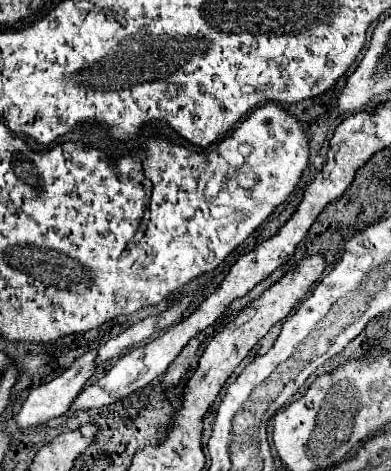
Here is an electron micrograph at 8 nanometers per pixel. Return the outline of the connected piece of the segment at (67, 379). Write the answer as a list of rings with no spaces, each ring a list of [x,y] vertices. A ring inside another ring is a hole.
[[[90,350],[86,352],[84,356],[80,356],[78,360],[72,362],[70,368],[66,368],[60,376],[56,376],[54,380],[50,380],[48,384],[42,384],[38,388],[34,388],[30,392],[30,396],[26,398],[20,414],[18,414],[18,428],[20,430],[26,430],[26,428],[32,428],[32,426],[40,426],[52,418],[58,418],[62,416],[64,412],[68,412],[70,404],[76,400],[78,392],[82,390],[82,386],[88,382],[88,378],[94,374],[94,368],[96,368],[96,350]]]

